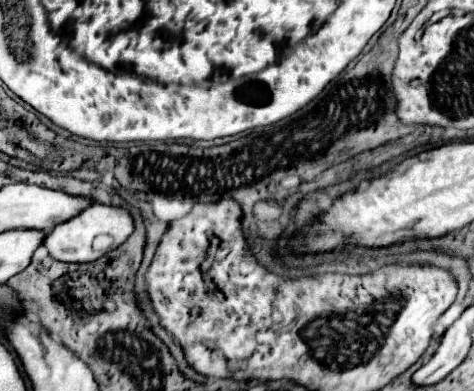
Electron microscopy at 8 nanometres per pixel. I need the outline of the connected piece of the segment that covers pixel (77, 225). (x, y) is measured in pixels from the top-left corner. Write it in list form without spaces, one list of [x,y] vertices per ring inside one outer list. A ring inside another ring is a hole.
[[[92,205],[92,207],[84,209],[84,213],[72,217],[70,221],[66,221],[64,225],[56,225],[48,233],[48,241],[44,243],[44,247],[48,249],[50,257],[54,257],[58,261],[86,263],[86,261],[96,261],[98,257],[102,257],[102,255],[118,249],[132,233],[134,233],[134,219],[132,219],[132,215],[130,215],[128,209],[116,207],[116,205]],[[100,235],[110,237],[110,245],[94,249],[92,245],[94,245],[94,241]]]

